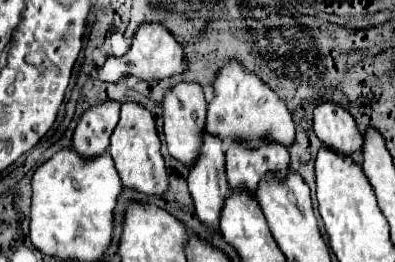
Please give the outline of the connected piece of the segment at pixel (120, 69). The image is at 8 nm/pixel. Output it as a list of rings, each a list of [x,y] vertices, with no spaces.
[[[142,23],[134,37],[128,53],[124,57],[108,57],[102,67],[98,67],[98,79],[100,81],[118,81],[120,75],[136,75],[138,79],[152,81],[152,79],[164,79],[174,73],[184,71],[184,53],[178,45],[178,41],[170,35],[170,31],[160,23]]]

